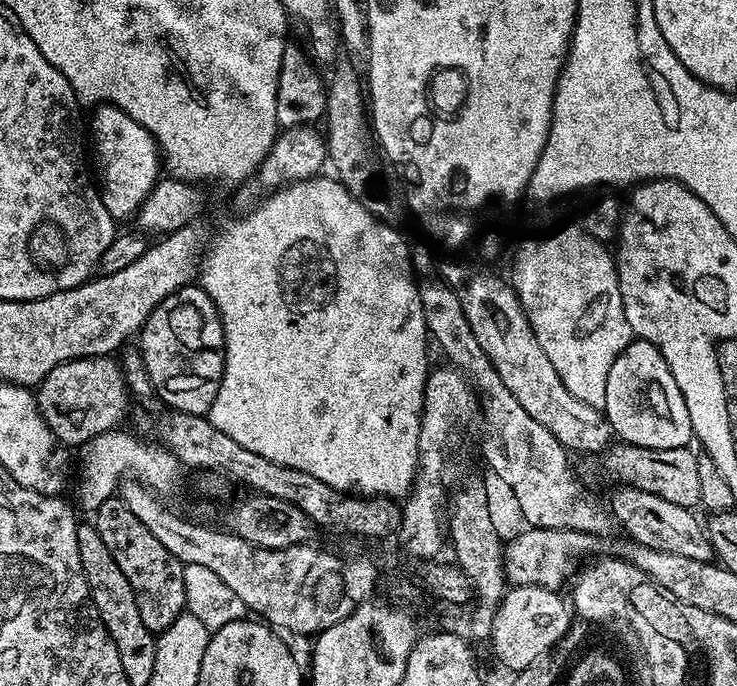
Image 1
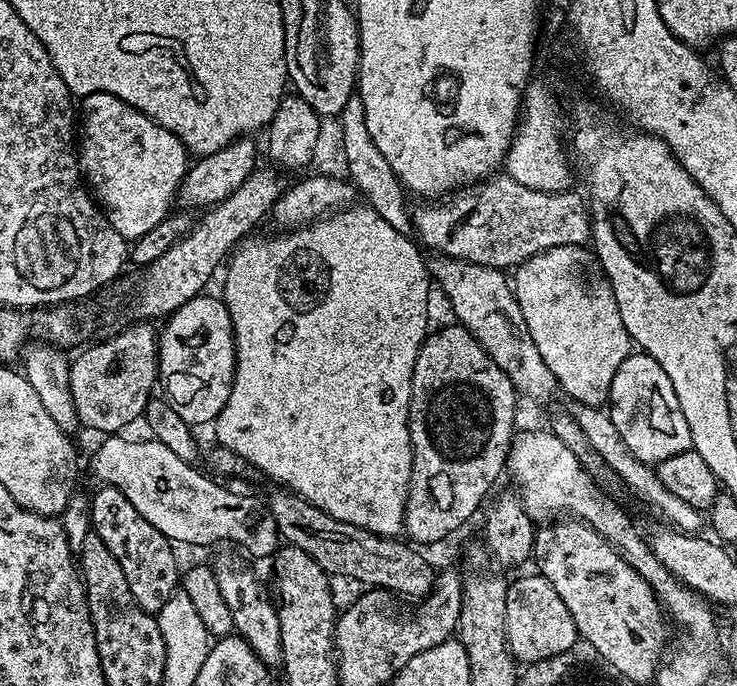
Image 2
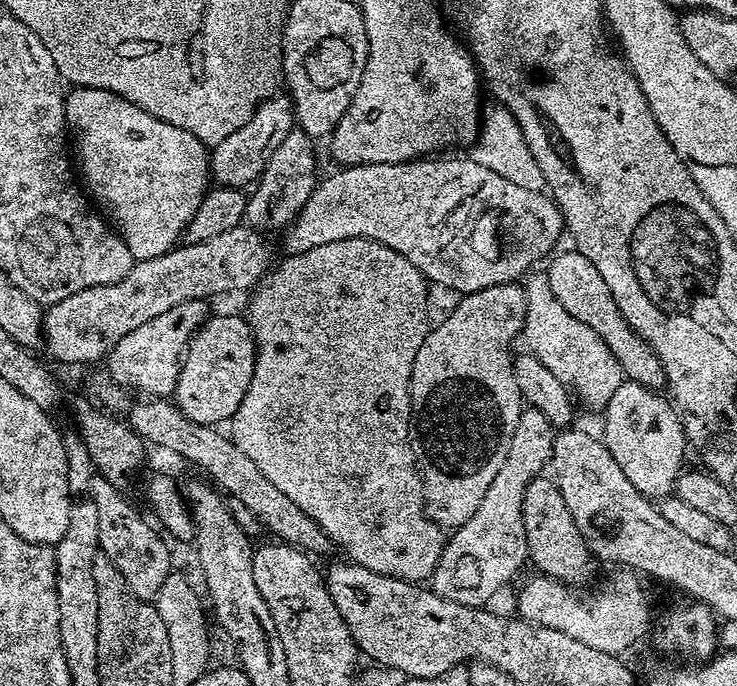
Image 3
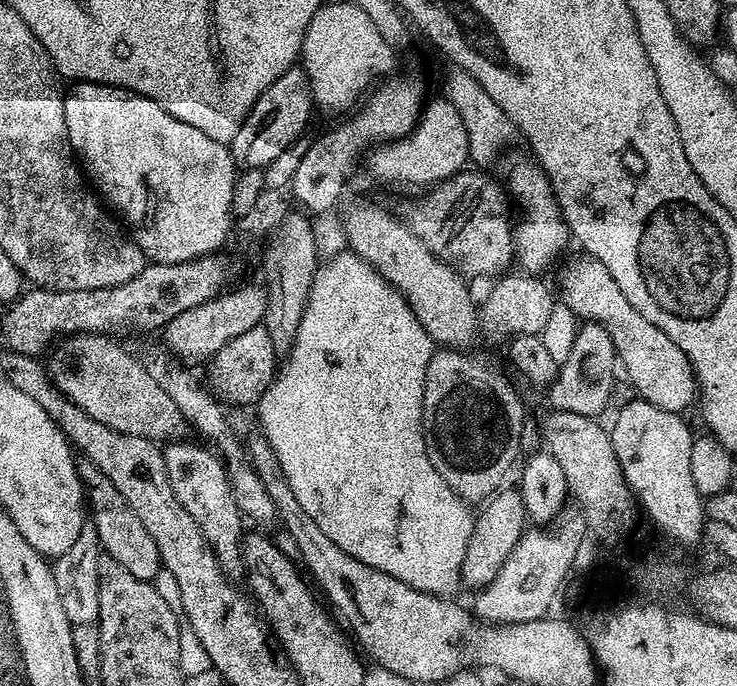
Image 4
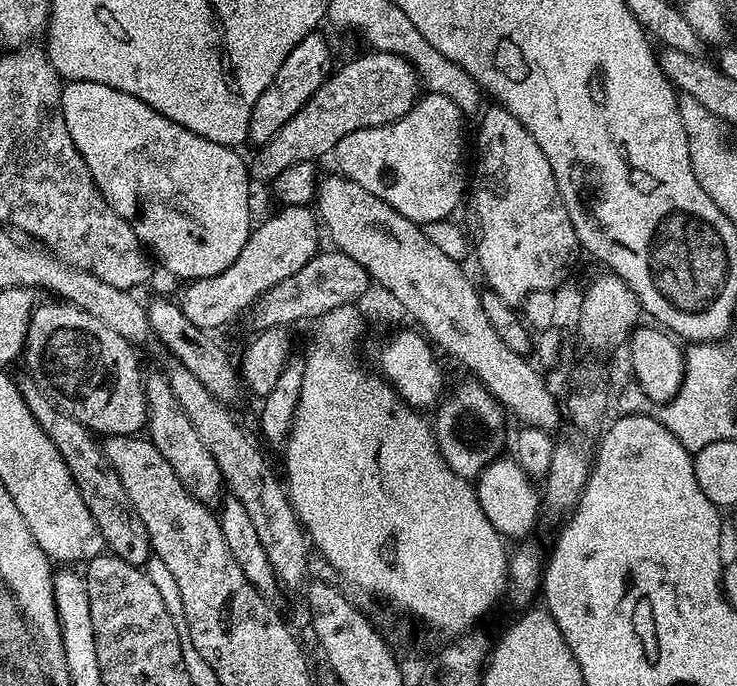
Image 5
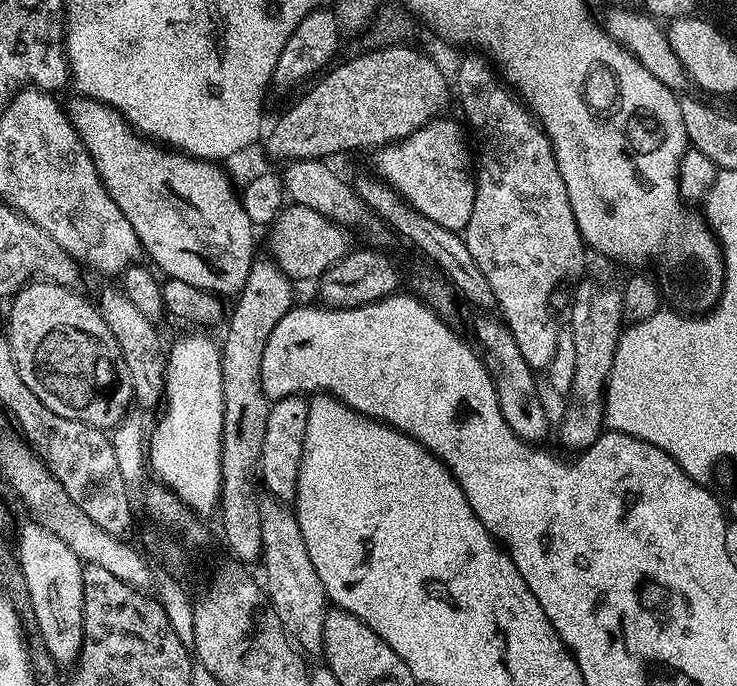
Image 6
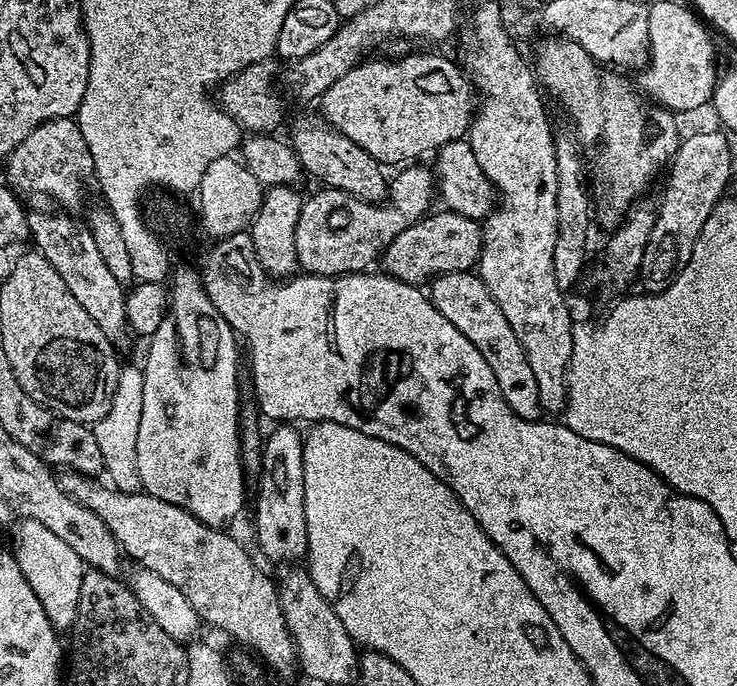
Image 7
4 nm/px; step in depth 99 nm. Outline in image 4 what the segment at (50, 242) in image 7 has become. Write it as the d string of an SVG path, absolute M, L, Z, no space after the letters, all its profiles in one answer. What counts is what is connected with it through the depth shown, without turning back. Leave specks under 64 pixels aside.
M188 438L165 443L162 451L166 462L166 478L170 478L170 486L174 486L174 498L178 498L186 514L198 522L198 530L202 530L206 542L210 542L216 551L222 571L229 578L236 578L236 575L244 572L246 520L238 502L234 502L234 490L230 490L230 478L223 460L211 447L200 444L191 444Z

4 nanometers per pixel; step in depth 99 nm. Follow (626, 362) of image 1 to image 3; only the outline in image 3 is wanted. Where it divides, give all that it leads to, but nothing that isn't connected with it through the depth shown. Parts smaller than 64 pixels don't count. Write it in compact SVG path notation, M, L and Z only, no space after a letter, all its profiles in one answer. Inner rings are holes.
M625 379L603 409L604 444L618 466L631 475L636 489L649 498L663 498L675 489L684 464L686 429L681 413L659 391ZM673 408L673 409L672 409ZM684 464L684 465L683 465Z

